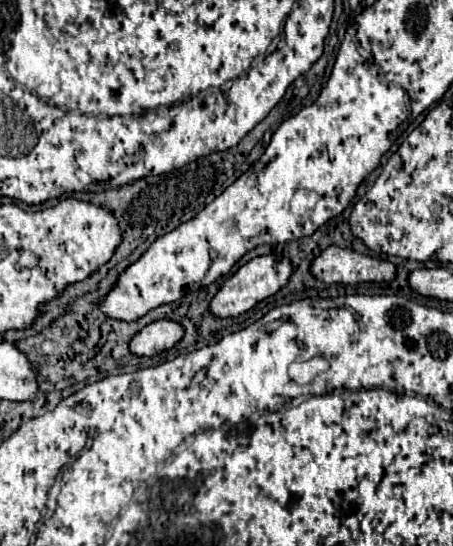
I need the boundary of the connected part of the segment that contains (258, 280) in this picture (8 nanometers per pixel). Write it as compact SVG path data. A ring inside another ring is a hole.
M276 255L256 257L256 259L248 261L246 265L242 265L232 277L228 277L220 285L218 293L210 301L210 311L216 317L238 317L242 313L246 313L248 309L252 309L256 303L274 295L280 287L284 287L288 283L290 275L292 275L292 265L290 265L288 259L282 259L282 257L276 257Z

